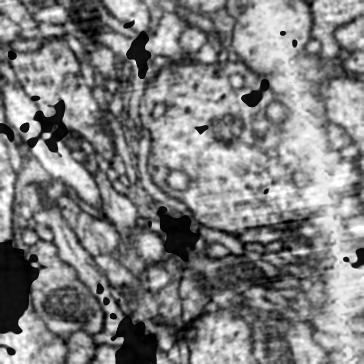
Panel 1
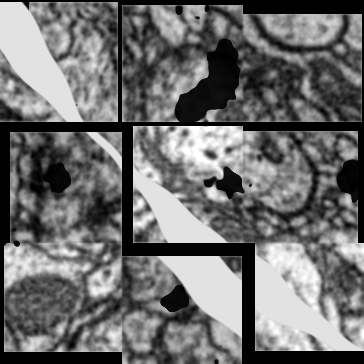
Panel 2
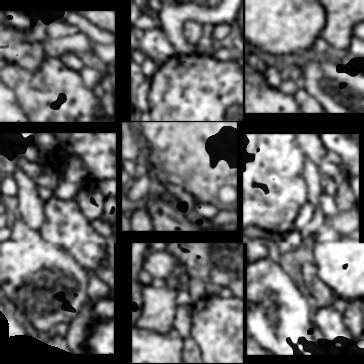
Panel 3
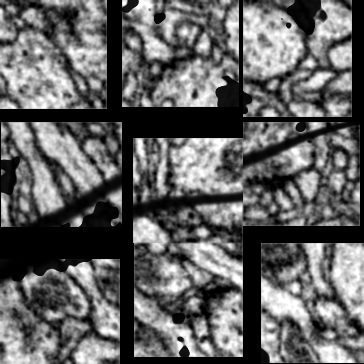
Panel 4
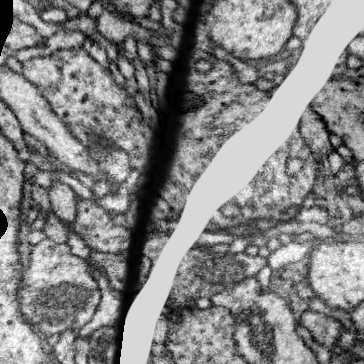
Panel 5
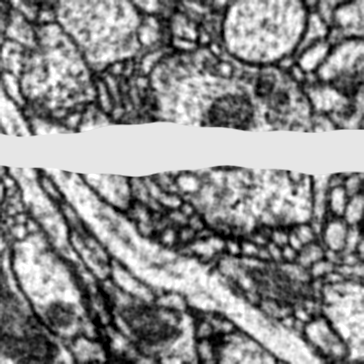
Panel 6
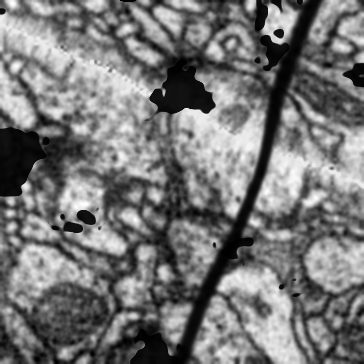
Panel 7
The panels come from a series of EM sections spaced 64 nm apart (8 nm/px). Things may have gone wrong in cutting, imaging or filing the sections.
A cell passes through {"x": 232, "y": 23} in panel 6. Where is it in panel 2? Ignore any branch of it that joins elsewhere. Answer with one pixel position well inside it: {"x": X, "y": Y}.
{"x": 314, "y": 18}

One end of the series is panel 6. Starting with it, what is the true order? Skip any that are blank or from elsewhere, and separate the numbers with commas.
6, 4, 1, 5, 3, 7, 2

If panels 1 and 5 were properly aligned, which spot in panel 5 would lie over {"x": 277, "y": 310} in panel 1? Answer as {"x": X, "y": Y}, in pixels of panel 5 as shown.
{"x": 267, "y": 306}

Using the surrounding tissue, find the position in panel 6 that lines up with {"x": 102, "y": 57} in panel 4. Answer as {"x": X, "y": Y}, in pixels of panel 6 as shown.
{"x": 111, "y": 40}

